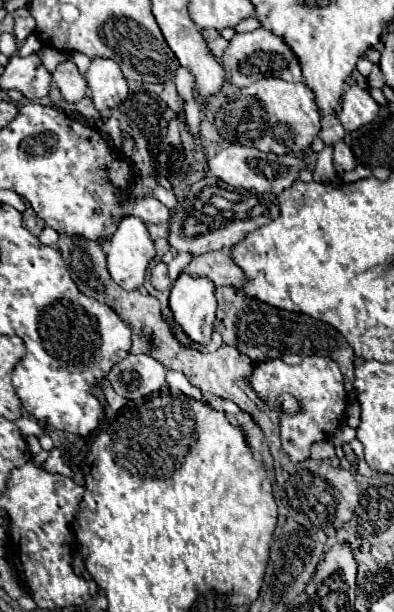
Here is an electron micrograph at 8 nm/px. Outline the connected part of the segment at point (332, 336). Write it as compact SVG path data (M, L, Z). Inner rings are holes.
M216 288L216 300L218 300L218 310L216 310L216 330L222 334L224 344L238 348L242 354L252 358L254 362L266 362L274 358L274 352L292 352L298 356L330 356L340 364L340 370L344 372L346 380L346 390L352 396L352 384L354 384L354 350L350 344L344 340L344 336L332 328L326 322L314 320L308 314L300 312L288 312L280 310L274 306L268 306L238 288Z

